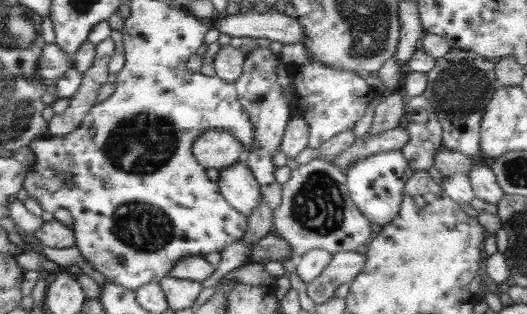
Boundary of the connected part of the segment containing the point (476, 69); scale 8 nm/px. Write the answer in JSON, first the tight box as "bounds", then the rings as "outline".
{"bounds":[422,47,499,157],"outline":[[[450,47],[445,53],[445,56],[436,58],[434,67],[429,72],[425,73],[426,87],[422,95],[431,105],[440,124],[443,147],[463,153],[463,155],[467,157],[475,156],[477,152],[479,152],[480,138],[478,128],[480,127],[480,118],[487,101],[491,98],[494,90],[499,86],[496,83],[494,75],[494,63],[495,60],[486,59],[485,57],[476,55],[474,52]]]}

